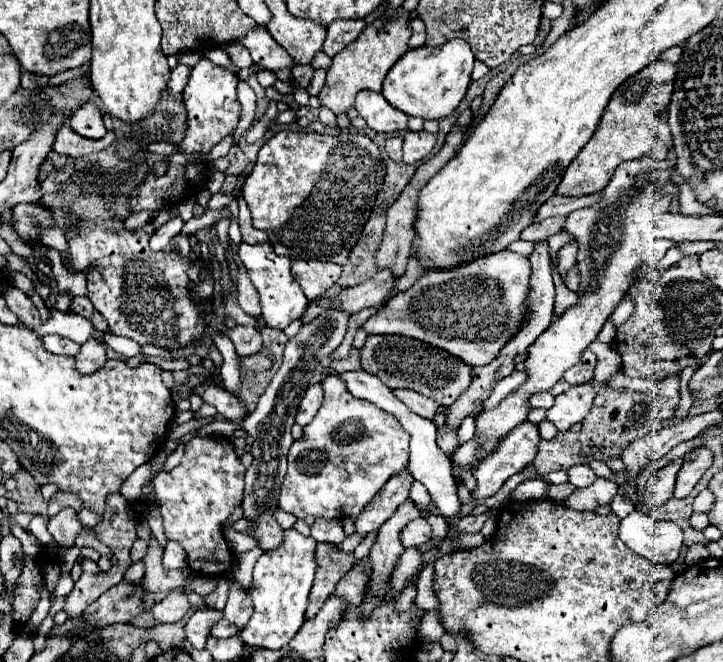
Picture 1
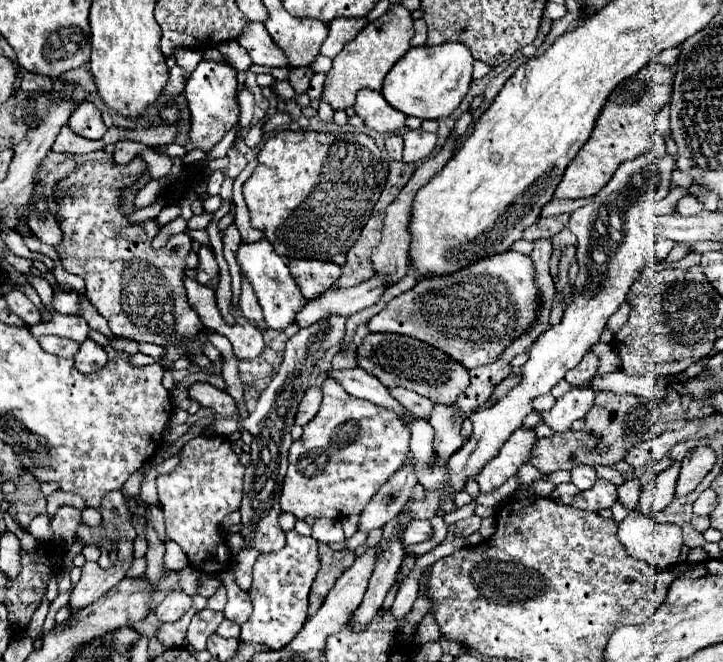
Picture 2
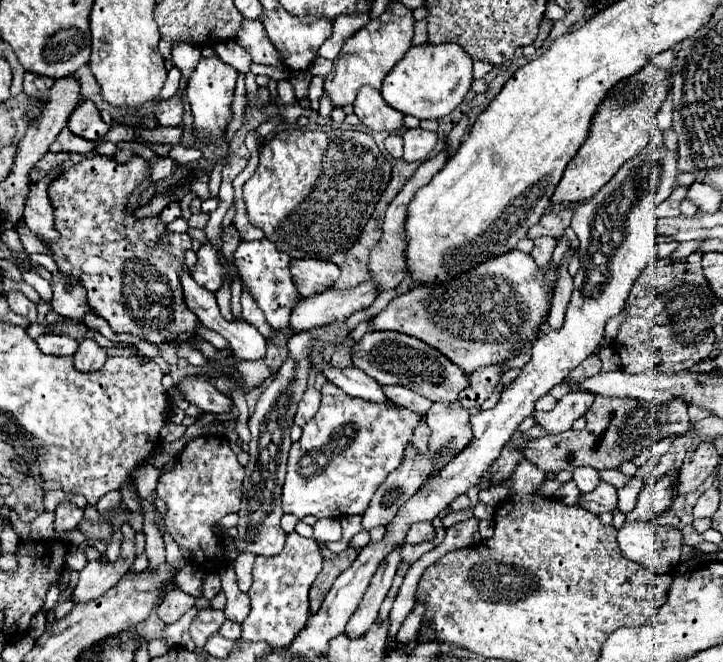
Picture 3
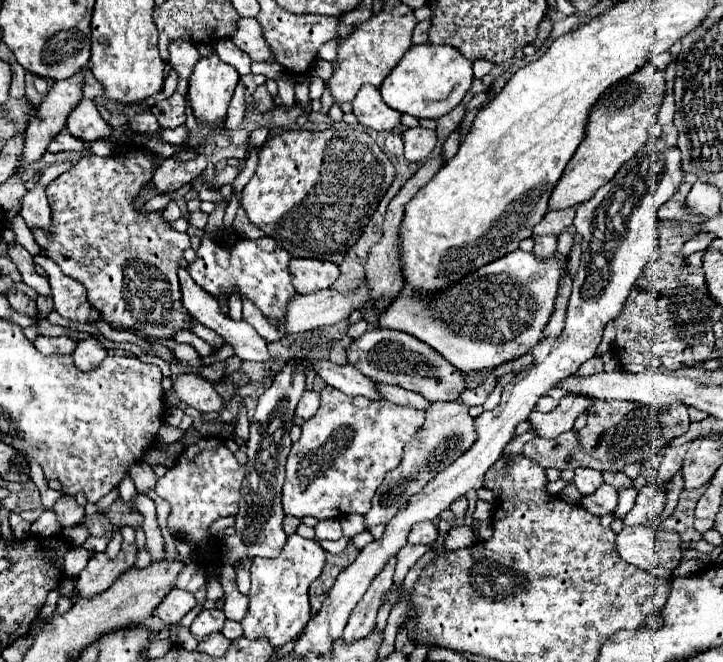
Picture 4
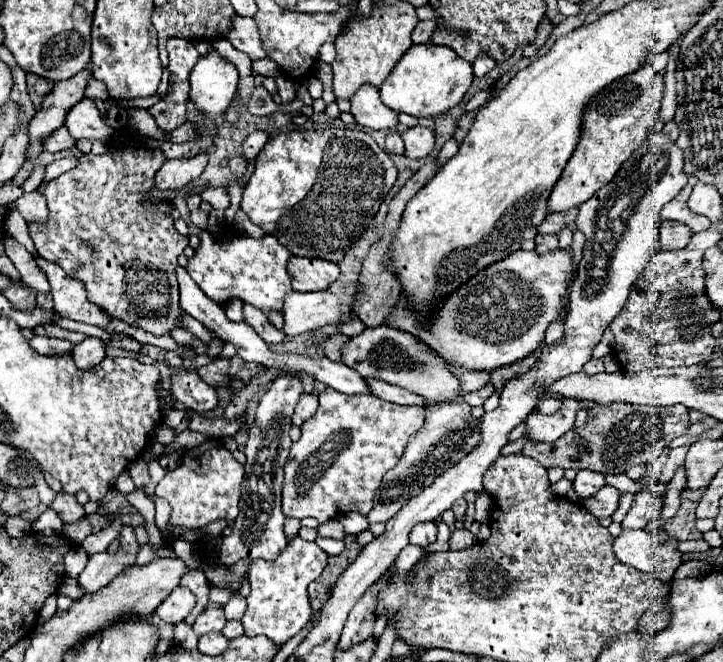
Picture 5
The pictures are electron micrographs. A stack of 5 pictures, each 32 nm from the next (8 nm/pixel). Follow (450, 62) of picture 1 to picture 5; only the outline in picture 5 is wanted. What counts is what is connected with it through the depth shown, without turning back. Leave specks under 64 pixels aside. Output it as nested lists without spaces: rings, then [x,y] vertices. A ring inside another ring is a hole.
[[[420,44],[412,46],[394,66],[386,82],[380,86],[380,98],[388,108],[396,112],[412,114],[416,118],[434,118],[456,106],[468,92],[472,80],[472,64],[460,60],[456,52],[446,46]]]

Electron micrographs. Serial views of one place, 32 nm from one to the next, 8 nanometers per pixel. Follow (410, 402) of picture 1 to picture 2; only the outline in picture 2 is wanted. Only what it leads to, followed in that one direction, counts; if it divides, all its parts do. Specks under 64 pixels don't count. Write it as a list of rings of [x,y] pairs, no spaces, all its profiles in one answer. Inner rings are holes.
[[[396,386],[396,388],[388,388],[388,392],[390,392],[390,396],[394,400],[398,400],[406,410],[410,410],[412,414],[416,414],[418,418],[428,418],[428,412],[434,406],[432,400],[428,400],[428,398],[412,392],[412,390],[406,390],[406,388],[398,388]]]

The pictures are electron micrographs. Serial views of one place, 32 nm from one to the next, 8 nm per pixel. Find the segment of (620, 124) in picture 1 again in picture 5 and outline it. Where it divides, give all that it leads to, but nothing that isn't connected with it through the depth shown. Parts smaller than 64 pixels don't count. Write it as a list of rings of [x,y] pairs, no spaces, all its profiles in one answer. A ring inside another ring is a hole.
[[[644,64],[636,72],[610,82],[588,102],[580,126],[580,144],[576,146],[548,198],[550,212],[564,212],[580,206],[584,200],[592,198],[594,192],[598,192],[604,184],[608,184],[608,180],[612,180],[612,176],[628,160],[630,152],[634,152],[636,146],[640,146],[640,142],[648,138],[648,130],[658,118],[662,92],[664,78],[656,74],[650,64]]]

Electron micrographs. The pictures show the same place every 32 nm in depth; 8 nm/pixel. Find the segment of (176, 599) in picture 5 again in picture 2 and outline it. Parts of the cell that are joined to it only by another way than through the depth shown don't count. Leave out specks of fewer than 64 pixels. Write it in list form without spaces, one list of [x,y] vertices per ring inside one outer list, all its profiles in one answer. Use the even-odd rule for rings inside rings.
[[[172,590],[158,606],[156,606],[156,616],[162,622],[176,622],[180,620],[186,610],[192,606],[192,598],[188,594],[184,594],[182,590]]]

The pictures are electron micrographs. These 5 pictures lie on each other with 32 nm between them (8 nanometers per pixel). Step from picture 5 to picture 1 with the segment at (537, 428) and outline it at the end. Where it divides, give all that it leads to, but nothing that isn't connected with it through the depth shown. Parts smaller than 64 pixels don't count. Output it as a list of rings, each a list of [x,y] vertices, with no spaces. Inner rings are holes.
[[[592,382],[572,386],[568,392],[560,394],[554,402],[554,406],[546,412],[546,420],[552,422],[560,432],[566,432],[572,424],[582,422],[594,402],[594,386]]]

